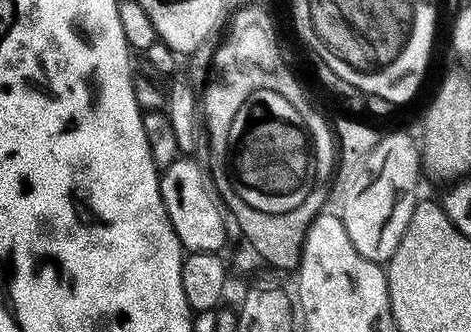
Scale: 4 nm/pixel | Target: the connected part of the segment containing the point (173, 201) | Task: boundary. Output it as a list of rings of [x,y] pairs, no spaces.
[[[182,155],[161,170],[158,182],[160,195],[164,199],[164,211],[168,211],[168,219],[186,253],[222,253],[226,245],[227,218],[219,198],[212,192],[207,170],[203,166],[201,169],[194,159],[193,156]]]

